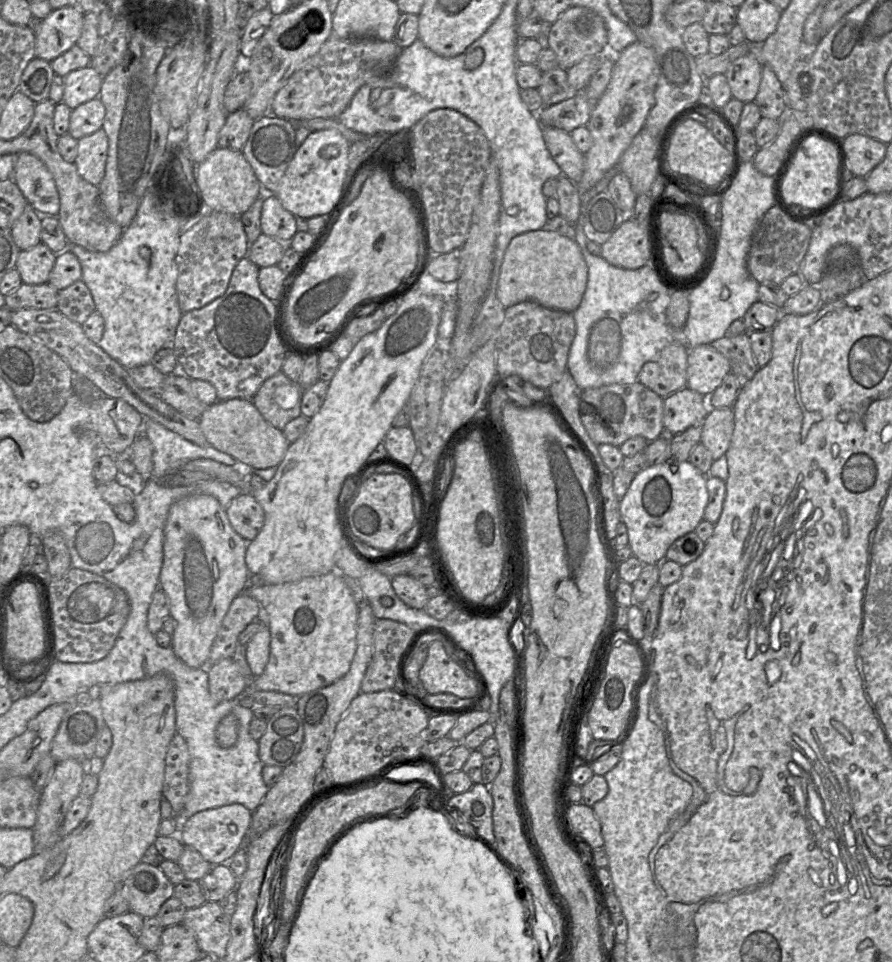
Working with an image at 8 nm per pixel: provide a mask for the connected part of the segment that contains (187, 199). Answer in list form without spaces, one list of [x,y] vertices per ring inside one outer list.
[[[171,146],[133,220],[110,250],[91,252],[72,243],[66,247],[78,258],[82,268],[81,280],[89,288],[95,308],[104,319],[104,331],[98,346],[126,369],[146,365],[160,349],[173,348],[176,329],[183,315],[176,290],[176,255],[181,234],[199,215],[192,194],[193,180],[185,173],[180,159],[173,152]]]

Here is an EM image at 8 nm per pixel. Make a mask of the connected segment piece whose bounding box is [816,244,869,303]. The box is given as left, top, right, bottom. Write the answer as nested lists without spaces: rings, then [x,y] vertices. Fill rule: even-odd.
[[[846,244],[834,246],[826,256],[825,274],[816,285],[824,301],[836,300],[859,288],[866,280],[857,253]]]

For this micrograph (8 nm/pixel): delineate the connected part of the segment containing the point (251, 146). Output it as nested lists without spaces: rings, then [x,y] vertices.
[[[265,114],[254,120],[249,137],[242,148],[242,152],[250,163],[257,179],[264,188],[264,193],[276,195],[276,190],[285,171],[297,151],[296,129],[297,122],[274,114]]]

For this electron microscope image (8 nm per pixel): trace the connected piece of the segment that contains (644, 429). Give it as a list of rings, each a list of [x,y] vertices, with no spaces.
[[[639,381],[632,384],[610,384],[581,391],[580,416],[595,444],[620,447],[626,440],[642,436],[648,442],[664,434],[664,398]]]

